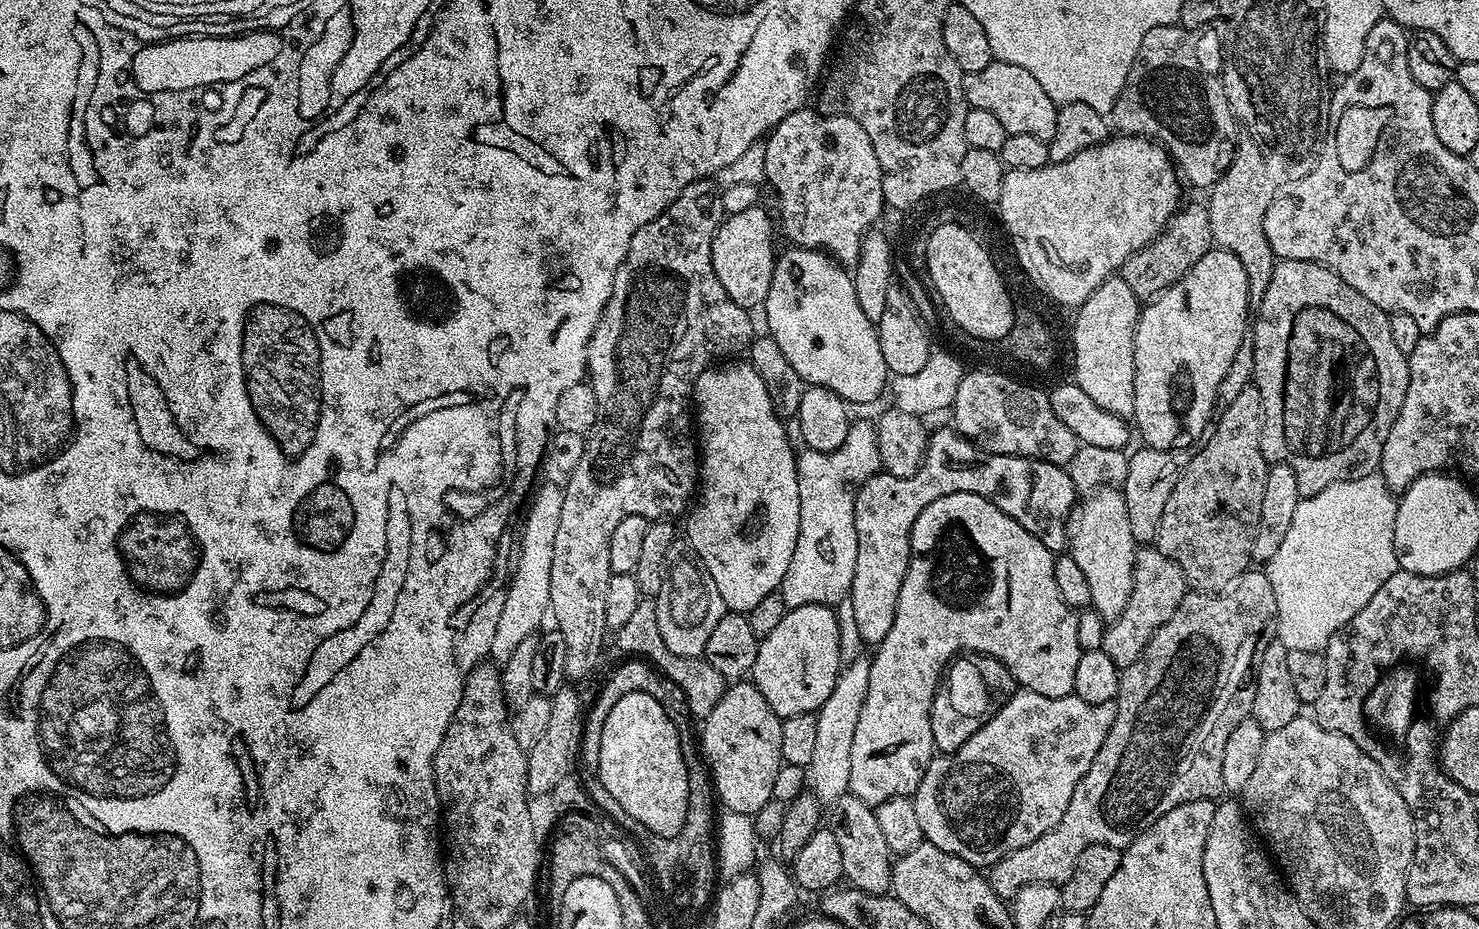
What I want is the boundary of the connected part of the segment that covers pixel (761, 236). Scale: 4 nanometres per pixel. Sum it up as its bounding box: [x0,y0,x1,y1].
[714,206,778,310]

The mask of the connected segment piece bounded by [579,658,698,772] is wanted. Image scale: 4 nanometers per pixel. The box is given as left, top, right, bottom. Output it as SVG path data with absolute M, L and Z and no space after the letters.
M628 658L625 661L625 664L618 665L609 674L608 681L601 686L600 693L597 694L596 701L592 704L592 709L587 709L584 718L584 741L580 744L579 763L587 766L588 772L592 772L592 768L598 769L598 750L600 749L602 726L606 722L606 714L610 714L610 710L614 710L614 702L626 698L626 694L631 692L650 692L652 697L662 706L662 710L666 710L666 714L670 714L670 722L674 722L674 730L678 730L678 738L684 736L683 752L688 752L688 756L692 756L692 744L698 740L697 733L692 729L693 717L689 713L688 704L683 696L651 664L643 659Z

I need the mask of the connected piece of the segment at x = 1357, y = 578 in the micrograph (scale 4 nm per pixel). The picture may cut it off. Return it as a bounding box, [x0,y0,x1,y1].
[1266,474,1396,650]

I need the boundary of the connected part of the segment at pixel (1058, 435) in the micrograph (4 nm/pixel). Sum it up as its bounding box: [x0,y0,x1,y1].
[950,373,1081,466]

